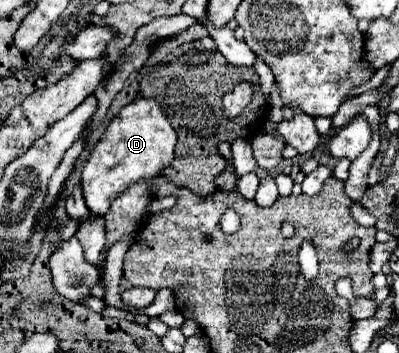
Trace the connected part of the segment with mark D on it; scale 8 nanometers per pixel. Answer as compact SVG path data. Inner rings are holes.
M137 98L135 102L121 108L121 112L111 120L95 148L91 150L89 160L83 166L81 186L87 208L91 214L105 214L109 204L131 184L141 178L153 180L169 162L173 160L173 150L177 142L177 132L161 112L155 100Z

